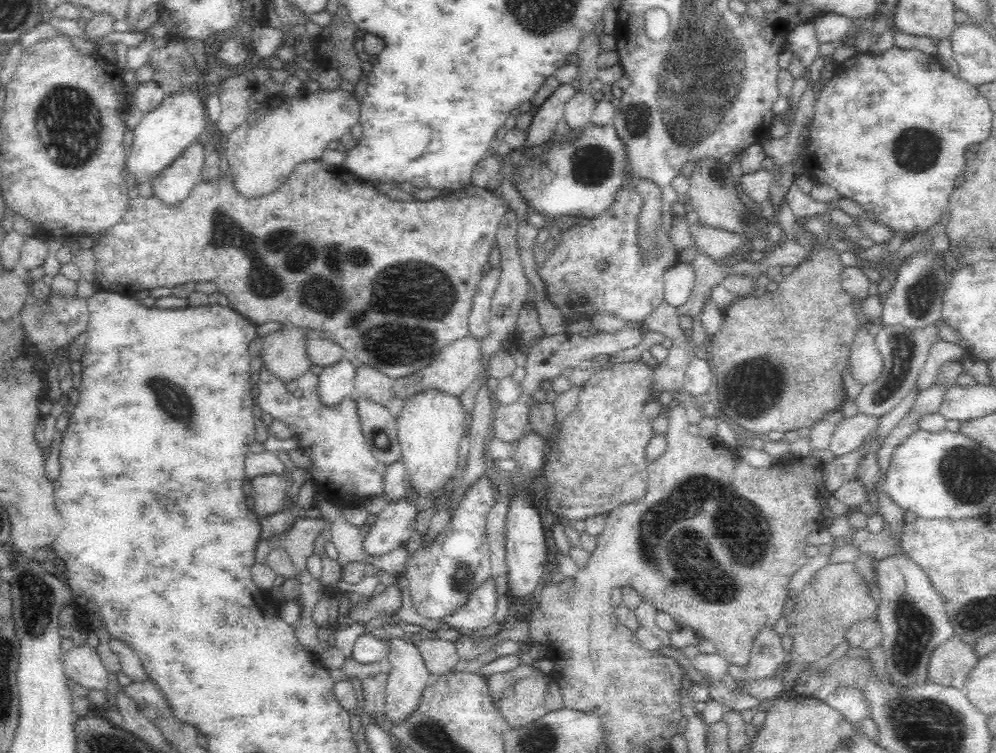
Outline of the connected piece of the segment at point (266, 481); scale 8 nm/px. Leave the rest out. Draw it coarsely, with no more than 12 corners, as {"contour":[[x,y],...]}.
{"contour":[[288,476],[251,478],[253,512],[261,518],[283,510]]}

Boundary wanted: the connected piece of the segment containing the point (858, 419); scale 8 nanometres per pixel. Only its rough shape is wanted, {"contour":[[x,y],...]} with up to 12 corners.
{"contour":[[857,413],[836,424],[828,449],[834,457],[858,449],[879,417]]}

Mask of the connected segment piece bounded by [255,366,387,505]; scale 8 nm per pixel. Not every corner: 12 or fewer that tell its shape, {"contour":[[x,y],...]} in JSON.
{"contour":[[262,366],[256,404],[290,427],[315,490],[384,495],[354,394],[328,405],[310,369],[288,392]]}

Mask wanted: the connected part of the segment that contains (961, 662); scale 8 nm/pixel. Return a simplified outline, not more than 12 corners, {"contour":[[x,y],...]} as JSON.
{"contour":[[954,634],[932,650],[927,678],[964,688],[978,662]]}

